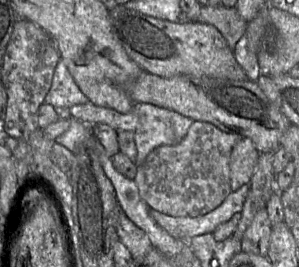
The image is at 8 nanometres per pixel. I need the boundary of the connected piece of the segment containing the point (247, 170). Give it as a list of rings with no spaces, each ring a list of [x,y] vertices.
[[[242,137],[234,146],[230,156],[230,181],[232,191],[249,184],[257,167],[261,153],[250,138]]]

